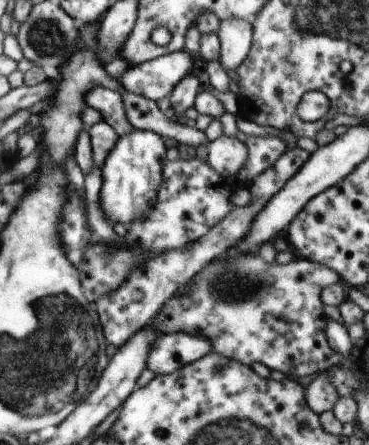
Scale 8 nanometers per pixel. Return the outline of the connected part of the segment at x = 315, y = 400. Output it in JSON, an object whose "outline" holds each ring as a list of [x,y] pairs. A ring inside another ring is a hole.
{"outline":[[[324,372],[317,375],[316,379],[305,383],[305,395],[308,407],[318,415],[333,411],[336,402],[339,401],[336,387],[332,385],[330,377]]]}

